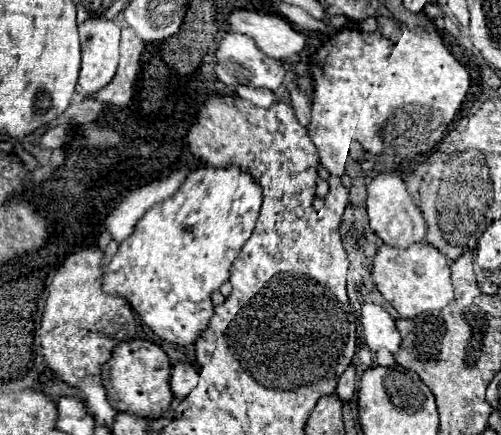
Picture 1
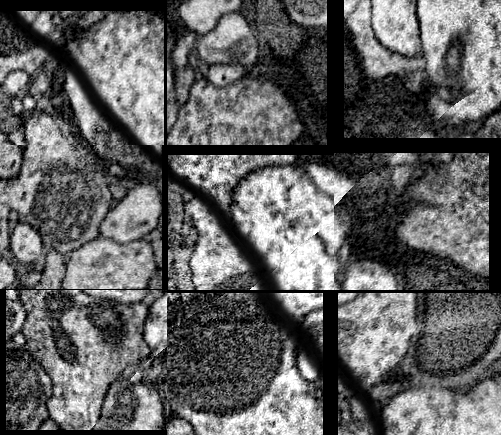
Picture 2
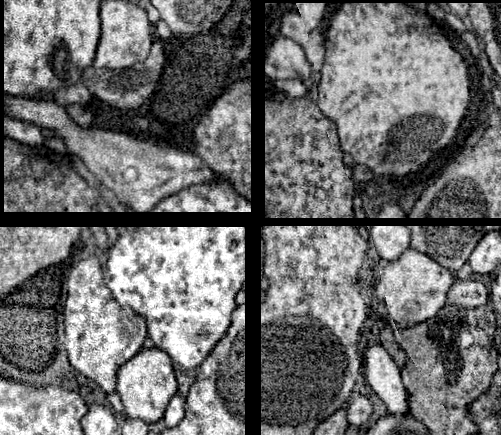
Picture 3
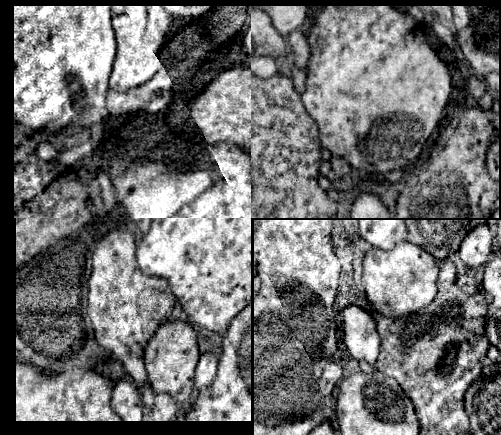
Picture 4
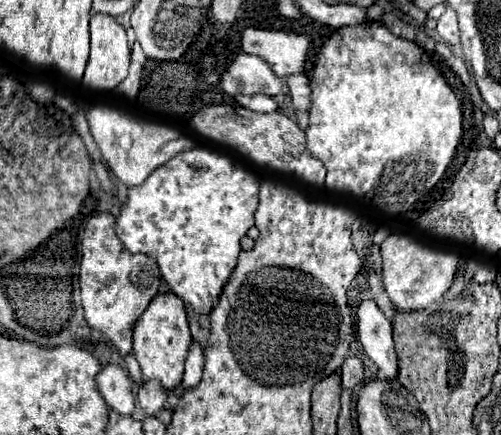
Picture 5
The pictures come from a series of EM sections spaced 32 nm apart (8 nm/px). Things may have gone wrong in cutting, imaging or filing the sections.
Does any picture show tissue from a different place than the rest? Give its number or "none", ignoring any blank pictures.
none

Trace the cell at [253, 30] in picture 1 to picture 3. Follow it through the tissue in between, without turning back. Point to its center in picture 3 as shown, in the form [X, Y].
[306, 10]

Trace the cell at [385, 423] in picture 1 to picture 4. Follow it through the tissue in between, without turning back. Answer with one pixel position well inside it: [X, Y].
[377, 422]

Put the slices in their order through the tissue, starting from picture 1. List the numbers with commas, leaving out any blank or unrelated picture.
1, 2, 4, 5, 3

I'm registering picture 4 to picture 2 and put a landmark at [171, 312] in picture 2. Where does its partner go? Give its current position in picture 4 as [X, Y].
[340, 320]

